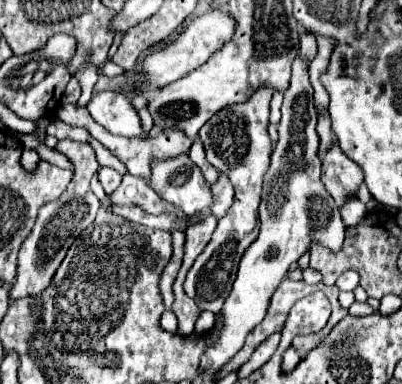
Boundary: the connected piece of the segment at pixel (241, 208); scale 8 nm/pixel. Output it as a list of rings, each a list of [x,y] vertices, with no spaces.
[[[259,87],[245,103],[223,107],[199,131],[199,137],[207,151],[207,161],[213,167],[217,167],[217,171],[227,173],[227,177],[235,187],[235,201],[231,209],[227,211],[225,217],[219,219],[211,241],[207,243],[203,253],[195,259],[185,279],[185,293],[199,305],[199,309],[219,313],[235,281],[241,255],[255,241],[259,233],[257,207],[261,199],[263,173],[267,171],[267,161],[271,155],[271,139],[267,133],[271,95],[273,95],[271,87]]]

